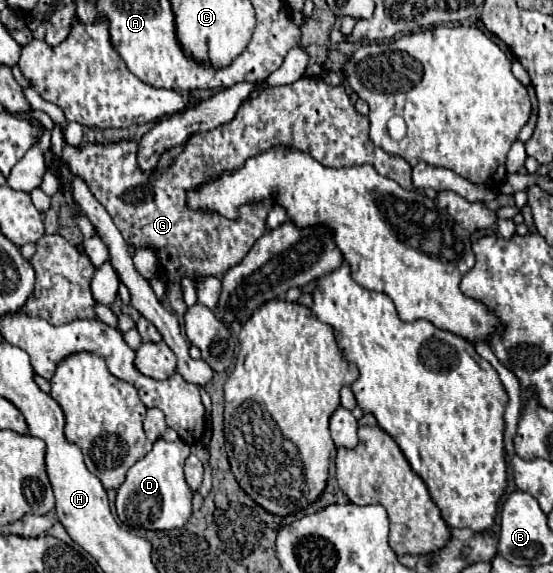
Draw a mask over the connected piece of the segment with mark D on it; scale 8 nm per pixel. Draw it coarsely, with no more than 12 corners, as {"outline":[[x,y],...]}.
{"outline":[[158,439],[118,489],[122,523],[182,527],[190,445]]}

